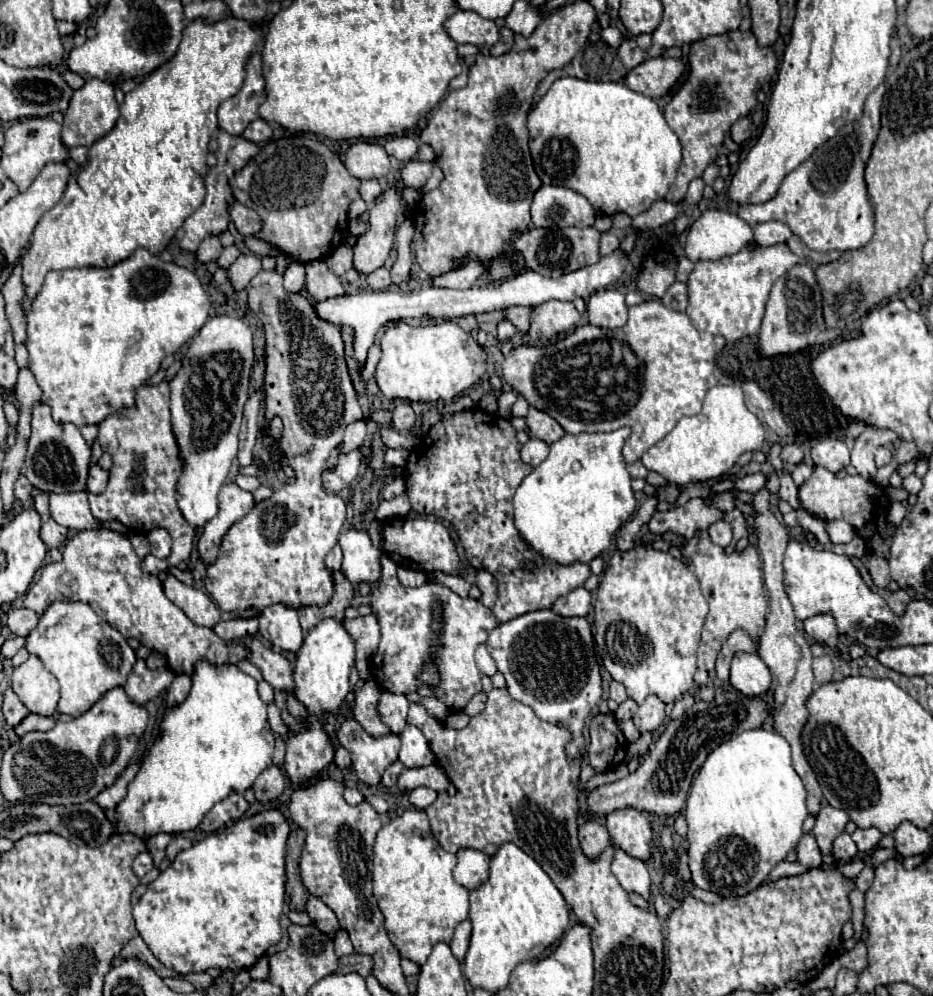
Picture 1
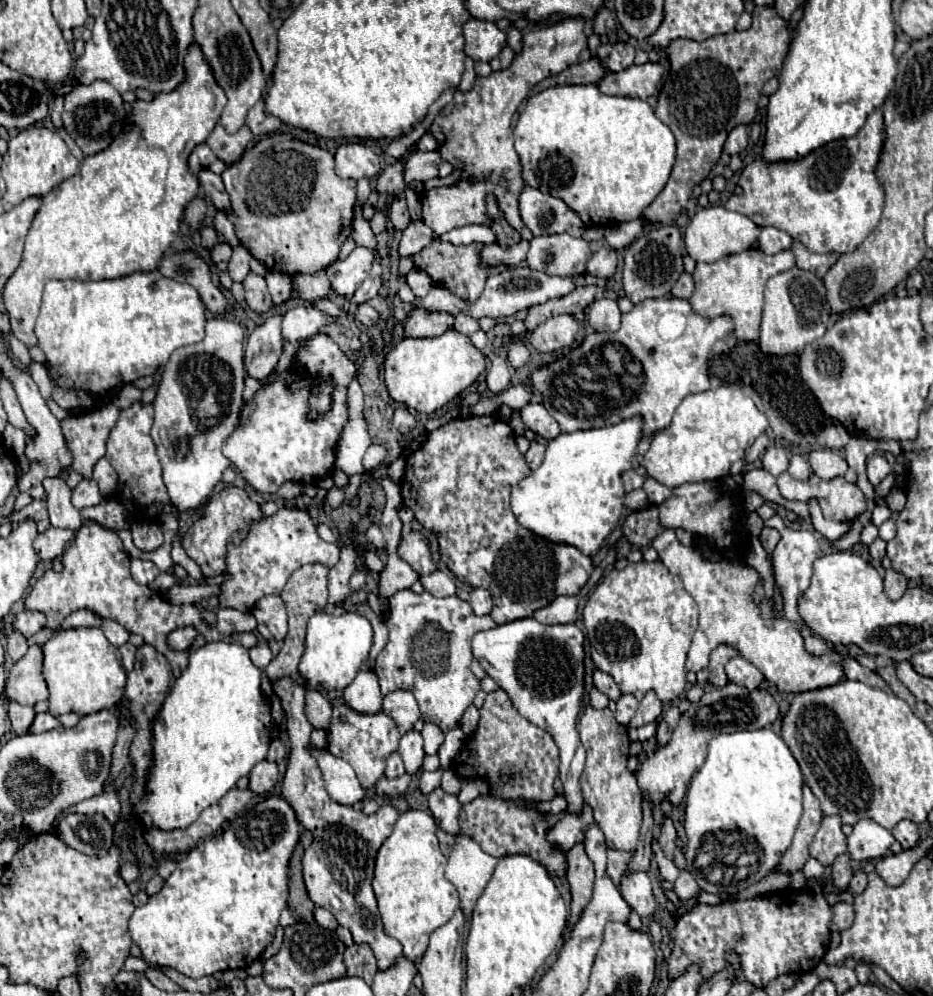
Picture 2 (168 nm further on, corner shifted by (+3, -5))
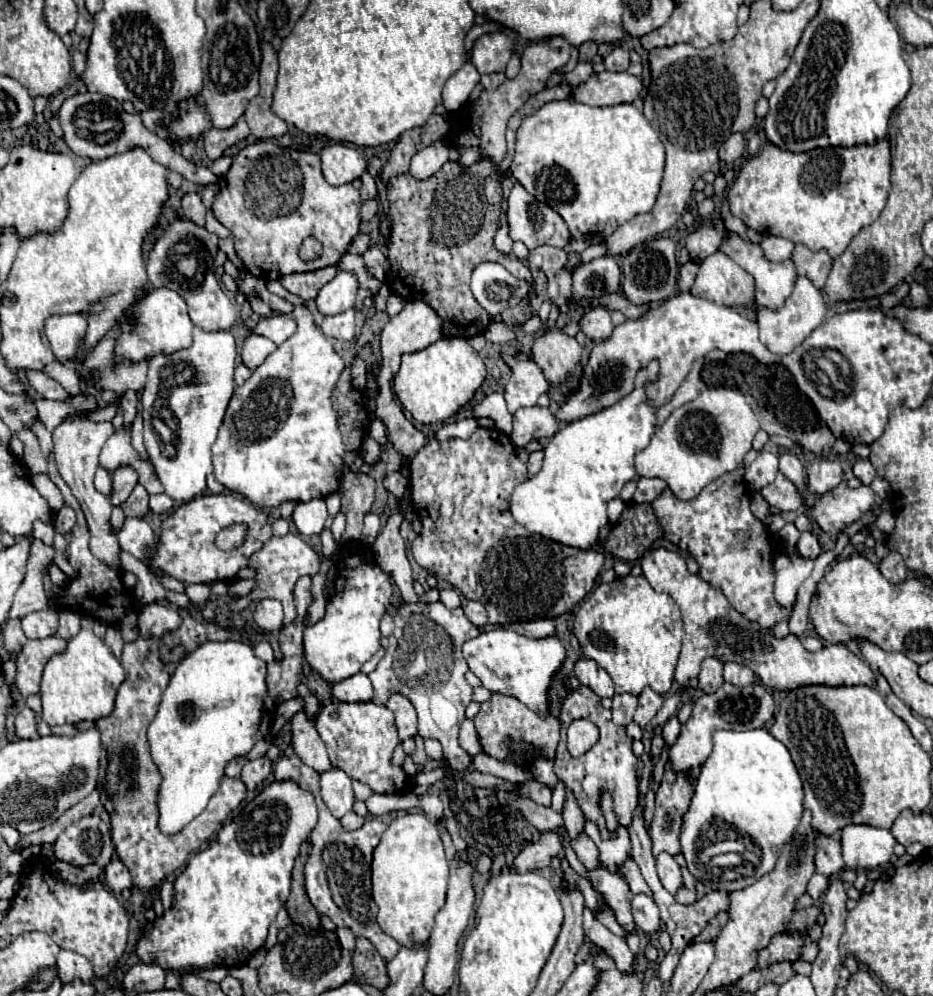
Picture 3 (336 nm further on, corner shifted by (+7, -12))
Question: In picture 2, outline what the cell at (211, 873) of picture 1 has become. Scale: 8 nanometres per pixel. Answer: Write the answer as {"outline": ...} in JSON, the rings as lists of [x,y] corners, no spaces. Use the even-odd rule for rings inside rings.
{"outline":[[[272,795],[272,797],[266,797],[264,801],[256,803],[250,811],[246,811],[242,817],[238,817],[236,821],[232,821],[228,825],[228,829],[224,833],[215,835],[202,843],[198,843],[178,865],[176,865],[176,871],[166,879],[164,887],[160,889],[160,893],[152,895],[148,899],[148,903],[144,907],[136,907],[136,911],[132,913],[130,917],[130,935],[132,935],[132,941],[140,947],[142,951],[142,957],[148,965],[162,965],[162,967],[172,967],[192,979],[198,979],[198,977],[204,977],[204,975],[212,975],[216,971],[226,971],[226,969],[244,969],[248,967],[252,961],[256,961],[260,957],[260,953],[266,949],[268,943],[272,943],[274,939],[274,931],[278,927],[278,917],[282,913],[282,909],[286,907],[286,899],[288,899],[288,861],[292,857],[292,851],[296,847],[300,839],[300,823],[296,819],[296,813],[294,809],[290,807],[290,803],[284,799],[284,797],[278,797],[278,795]]]}

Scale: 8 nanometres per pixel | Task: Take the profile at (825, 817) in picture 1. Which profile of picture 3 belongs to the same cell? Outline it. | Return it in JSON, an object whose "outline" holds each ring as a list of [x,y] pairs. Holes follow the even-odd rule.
{"outline":[[[818,834],[818,838],[816,838],[816,856],[814,856],[814,860],[816,860],[816,872],[818,874],[834,876],[834,874],[844,870],[840,842],[826,836],[826,834]]]}

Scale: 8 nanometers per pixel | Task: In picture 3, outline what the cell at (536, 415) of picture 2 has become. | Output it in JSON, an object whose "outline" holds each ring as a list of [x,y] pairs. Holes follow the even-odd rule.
{"outline":[[[520,408],[514,414],[514,432],[510,434],[516,448],[524,448],[530,440],[552,438],[558,432],[558,422],[550,408]]]}

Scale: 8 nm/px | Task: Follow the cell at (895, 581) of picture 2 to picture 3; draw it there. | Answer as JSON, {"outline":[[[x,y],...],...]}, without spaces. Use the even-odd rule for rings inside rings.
{"outline":[[[888,554],[882,562],[880,562],[880,572],[882,572],[882,576],[890,582],[890,584],[900,584],[902,580],[906,580],[906,576],[908,576],[908,572],[906,572],[906,568],[904,568],[904,564],[902,564],[902,556],[898,556],[898,554]]]}

